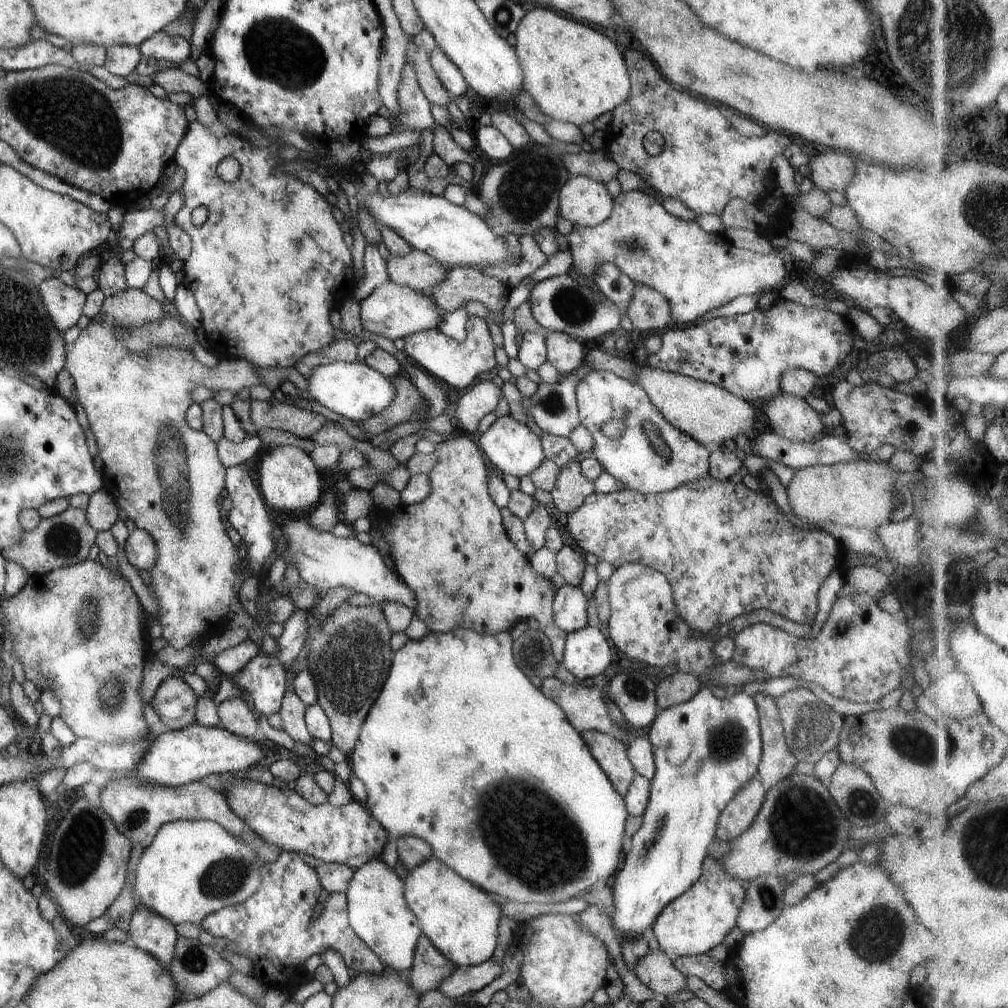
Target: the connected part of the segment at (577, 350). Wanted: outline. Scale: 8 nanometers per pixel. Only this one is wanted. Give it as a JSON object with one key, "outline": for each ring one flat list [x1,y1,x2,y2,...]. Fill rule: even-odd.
{"outline":[[549,331,544,338,546,360,561,376,571,373,584,360,585,352,577,339,566,333]]}

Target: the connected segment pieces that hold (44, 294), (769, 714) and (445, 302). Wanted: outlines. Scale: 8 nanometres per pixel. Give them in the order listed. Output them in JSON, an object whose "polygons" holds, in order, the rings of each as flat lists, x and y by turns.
{"polygons":[[[54,277,42,281,38,288,55,330,62,336,67,329,76,326,86,295]],[[763,693,755,694,752,698,757,706,762,743,756,776,767,790,789,776,797,760,784,742,784,728,778,718,774,698]],[[456,265,448,268,448,276,445,281,429,291,436,306,444,313,453,313,461,304,468,302,479,302,489,312,489,318,501,327,503,322,503,308,507,296,505,296,505,285,497,278,487,277,481,269,471,265]]]}

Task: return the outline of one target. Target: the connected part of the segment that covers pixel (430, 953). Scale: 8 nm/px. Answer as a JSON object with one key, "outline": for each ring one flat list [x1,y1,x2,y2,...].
{"outline":[[421,933,413,954,411,968,405,973,413,992,422,995,427,990,433,990,447,978,455,964,449,962,431,941]]}

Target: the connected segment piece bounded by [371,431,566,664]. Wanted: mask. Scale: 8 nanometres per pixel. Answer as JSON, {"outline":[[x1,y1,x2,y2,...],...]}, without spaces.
{"outline":[[458,431,454,432,454,437,441,442,434,446,434,454,436,457,436,464,433,469,428,473,428,479,430,481,430,494,419,504,411,504,411,506,404,506,399,504,393,511,382,510,373,506,371,512,377,513,381,512,380,522,380,534,387,544,387,549,389,550,390,560,393,562,393,567,395,572,401,578,402,582,413,592,415,596,416,606,413,612,398,603,382,603,380,608,382,614,385,616,387,627,391,634,396,634,398,632,404,632,409,626,411,618,415,615,425,626,427,627,428,633,447,633,448,631,454,630,455,628,463,628,471,630,476,634,492,634,499,633,502,631,511,630,511,628,519,621,526,622,529,619,536,620,539,623,539,630,542,634,549,640,550,650,552,651,553,659,555,663,562,663,563,650,564,650,564,639,566,638,566,633,559,628,556,628,552,624,552,601,554,598,555,588,547,579,539,577,531,568,528,558,523,556,521,552,515,549,515,546,510,542,505,530,503,530,501,516,499,514,499,509,491,501,490,495,488,494,487,480,488,472,487,466,485,466,485,457,480,452,480,449,475,446,466,434]]}

